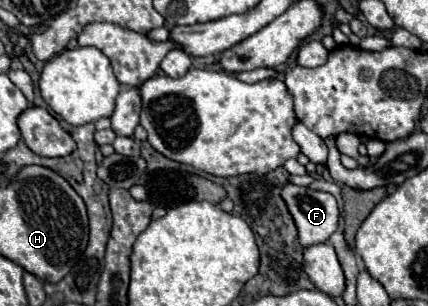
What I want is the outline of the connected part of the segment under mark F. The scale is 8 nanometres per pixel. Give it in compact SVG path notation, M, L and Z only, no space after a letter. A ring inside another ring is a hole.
M288 184L282 190L290 214L298 228L298 240L304 248L326 242L338 228L338 204L336 198L312 188Z

